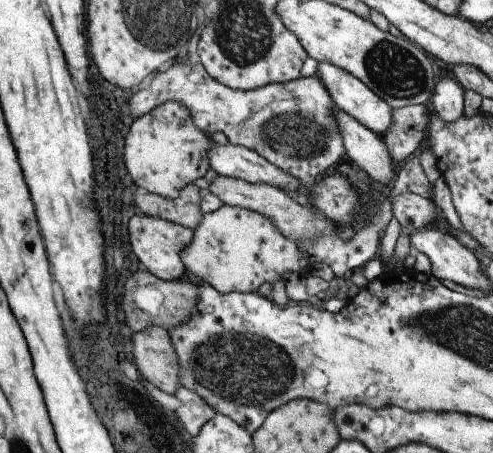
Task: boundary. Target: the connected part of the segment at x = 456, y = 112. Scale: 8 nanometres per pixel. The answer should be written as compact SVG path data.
M445 71L438 76L441 78L435 84L428 106L432 112L439 115L445 123L453 123L464 115L464 93L461 85L453 80L454 76Z

